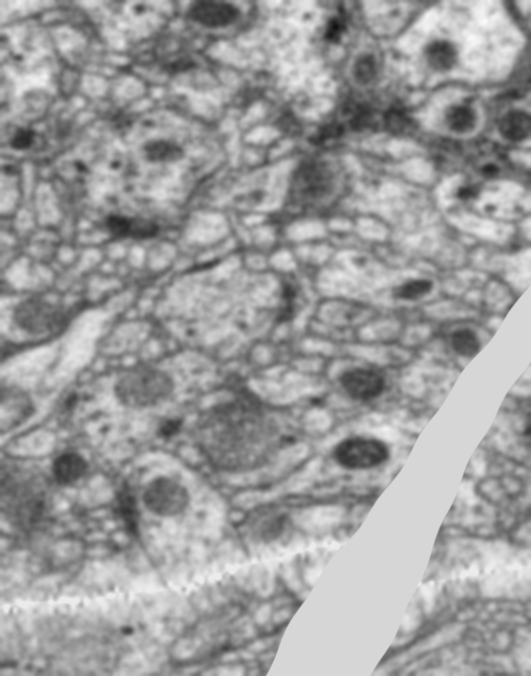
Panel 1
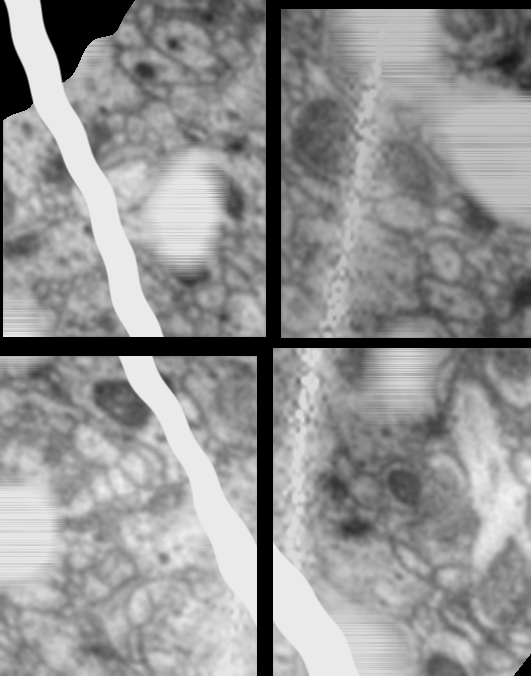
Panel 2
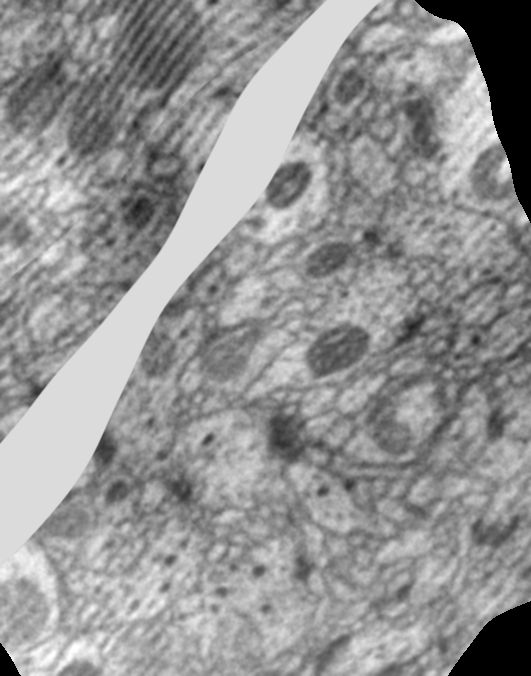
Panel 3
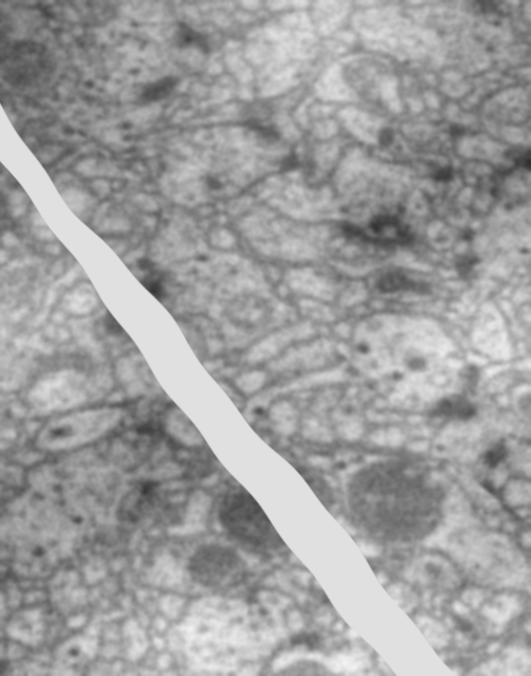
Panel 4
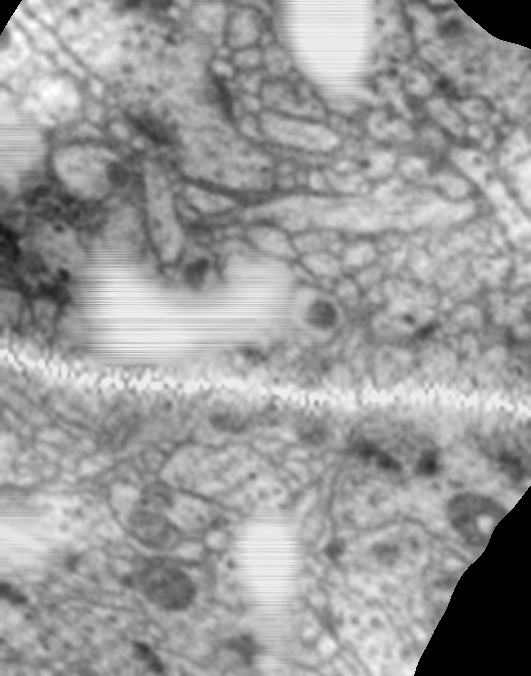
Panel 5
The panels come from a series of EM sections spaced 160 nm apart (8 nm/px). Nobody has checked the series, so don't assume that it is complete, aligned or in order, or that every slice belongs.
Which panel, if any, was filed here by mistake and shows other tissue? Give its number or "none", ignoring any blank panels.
none

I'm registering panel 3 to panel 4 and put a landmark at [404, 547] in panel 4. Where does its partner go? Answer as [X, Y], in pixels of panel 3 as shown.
[140, 2]

